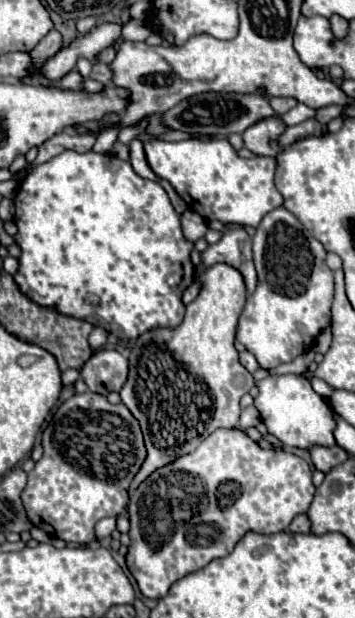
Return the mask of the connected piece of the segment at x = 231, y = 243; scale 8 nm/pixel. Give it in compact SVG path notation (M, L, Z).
M244 229L224 231L222 239L202 253L202 261L204 265L228 263L230 267L236 267L244 277L248 293L254 293L258 279L252 261L252 239Z

